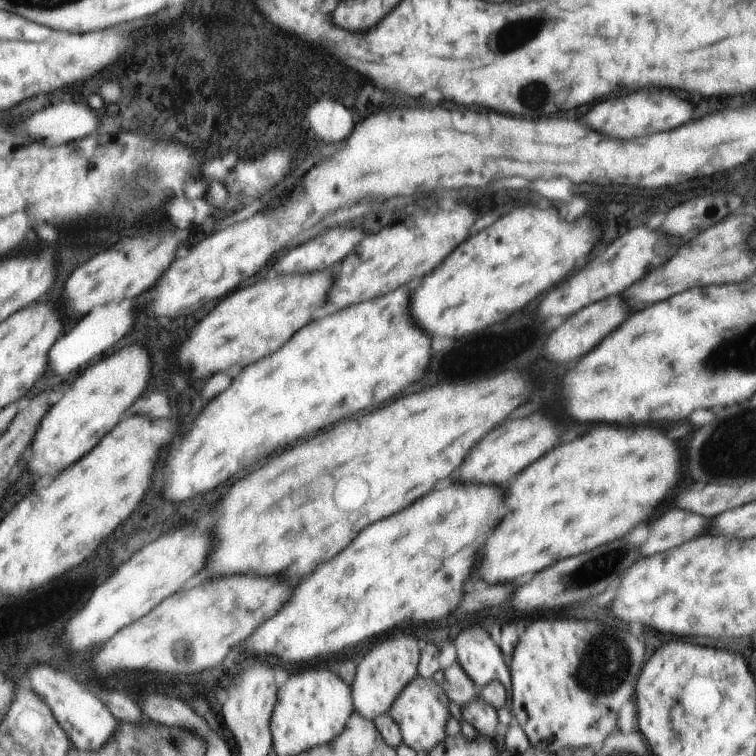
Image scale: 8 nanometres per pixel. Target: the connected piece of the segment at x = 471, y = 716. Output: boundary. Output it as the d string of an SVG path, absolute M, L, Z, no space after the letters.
M480 693L468 704L461 707L461 715L463 720L476 728L478 733L489 739L494 738L499 723L497 710L491 704L488 704L480 696Z

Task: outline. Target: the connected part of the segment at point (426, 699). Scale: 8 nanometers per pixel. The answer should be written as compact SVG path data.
M416 675L396 697L388 714L398 724L403 741L411 749L430 752L447 737L446 724L451 717L449 702L444 689L433 678Z

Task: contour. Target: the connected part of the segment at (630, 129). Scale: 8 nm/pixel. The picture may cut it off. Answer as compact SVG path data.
M638 90L634 94L628 94L626 98L608 98L598 102L594 108L590 108L590 112L584 116L584 124L596 132L602 132L610 138L616 140L626 140L628 138L640 138L640 136L648 136L648 134L656 134L656 132L666 132L672 130L676 126L682 126L684 122L688 122L688 116L694 108L686 102L680 100L678 96L672 96L670 90Z

